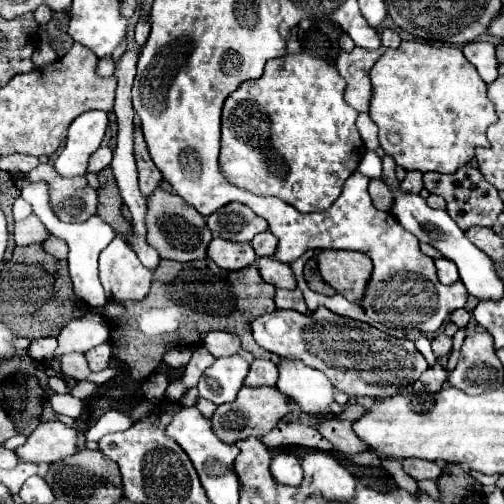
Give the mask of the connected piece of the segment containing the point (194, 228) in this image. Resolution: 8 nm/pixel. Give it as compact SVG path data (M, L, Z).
M157 188L147 198L147 244L153 246L161 258L175 262L189 262L207 258L207 246L211 242L211 230L193 206L183 202L181 196Z

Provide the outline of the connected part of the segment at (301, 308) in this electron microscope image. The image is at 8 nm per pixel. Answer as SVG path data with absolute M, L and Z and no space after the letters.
M299 288L293 290L277 290L275 292L275 304L277 308L289 308L289 310L297 310L297 312L309 312L303 300L303 292Z

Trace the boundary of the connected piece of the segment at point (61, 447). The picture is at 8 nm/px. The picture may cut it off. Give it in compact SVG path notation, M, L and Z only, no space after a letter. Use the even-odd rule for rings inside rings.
M41 422L27 438L23 446L15 450L19 460L33 464L53 464L57 460L69 458L77 452L77 432L59 422Z

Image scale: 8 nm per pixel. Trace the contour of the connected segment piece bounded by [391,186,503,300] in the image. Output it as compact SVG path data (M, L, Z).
M391 186L391 194L393 194L393 208L391 214L397 218L397 222L409 230L411 234L415 234L419 238L419 242L427 242L433 248L437 248L443 258L449 258L457 264L459 268L459 276L467 288L467 292L479 300L483 298L499 298L503 296L503 282L499 280L497 272L495 272L495 264L491 258L487 258L477 246L473 246L465 232L453 222L453 218L447 214L447 210L433 210L427 206L425 198L421 198L419 194L411 194L411 192L403 192L399 186Z

